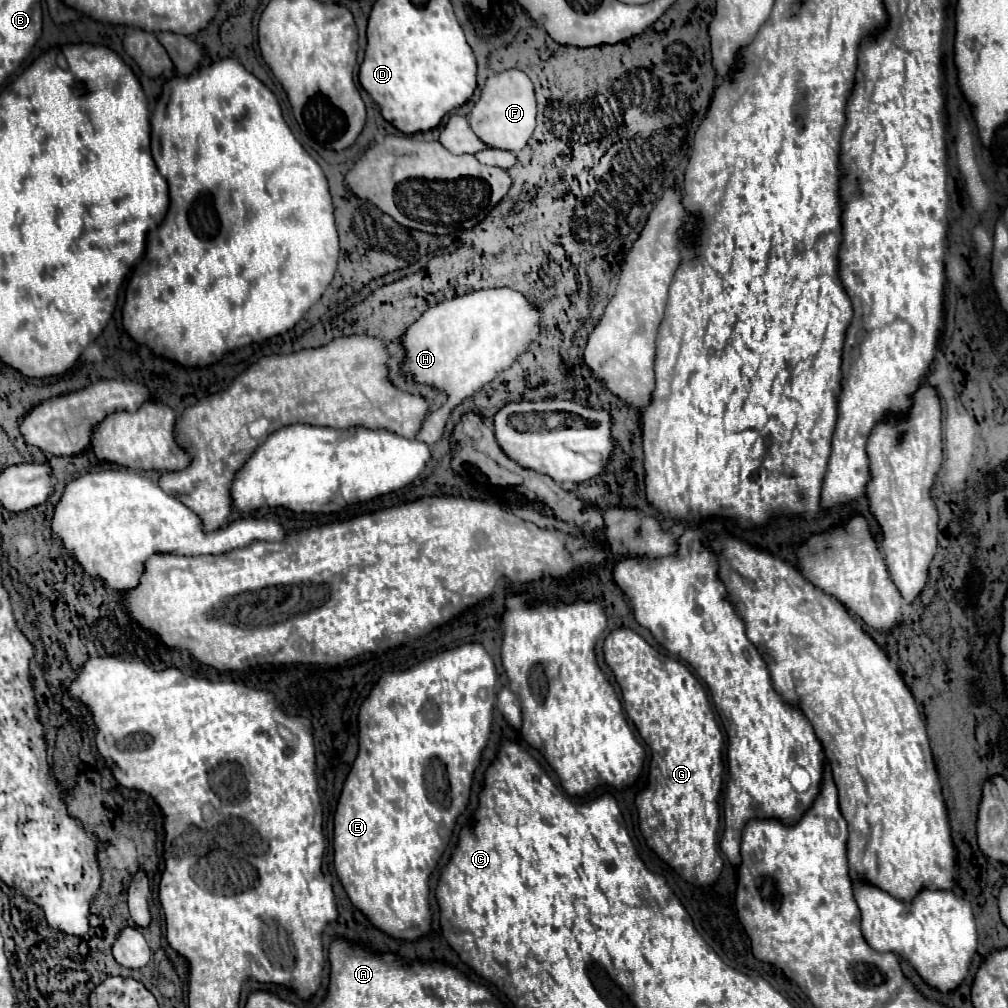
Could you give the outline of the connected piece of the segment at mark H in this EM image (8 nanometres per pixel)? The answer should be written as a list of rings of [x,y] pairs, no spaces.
[[[485,289],[473,291],[463,297],[455,297],[429,307],[405,333],[401,339],[405,359],[401,365],[405,381],[429,385],[445,393],[451,407],[459,405],[465,397],[473,395],[485,383],[489,383],[497,373],[507,369],[517,355],[521,355],[533,339],[539,335],[539,311],[531,307],[523,293],[513,289]]]

